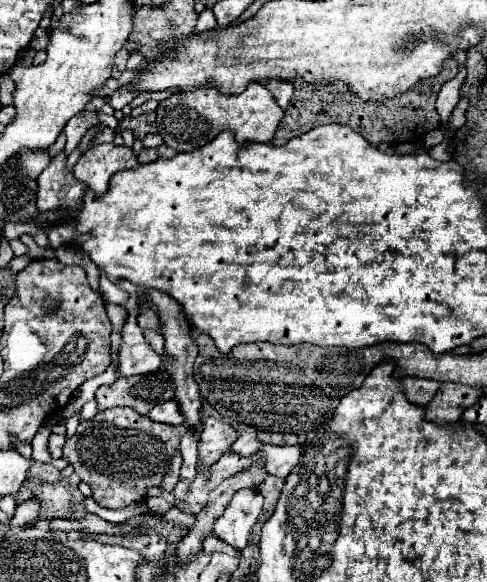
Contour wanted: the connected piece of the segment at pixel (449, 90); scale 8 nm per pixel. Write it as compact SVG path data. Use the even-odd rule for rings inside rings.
M459 67L459 73L457 73L453 79L449 79L449 81L441 87L441 91L439 91L439 95L437 95L437 111L439 111L439 115L441 115L441 125L449 119L453 107L455 107L457 101L459 101L459 87L461 87L463 79L465 79L465 67Z

